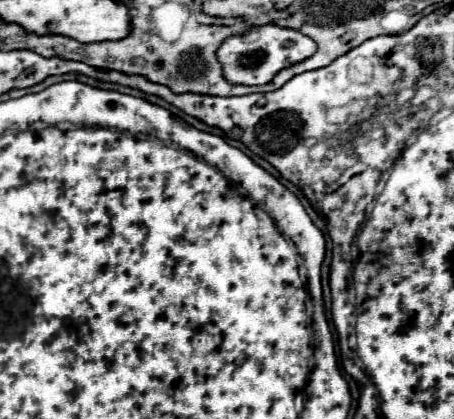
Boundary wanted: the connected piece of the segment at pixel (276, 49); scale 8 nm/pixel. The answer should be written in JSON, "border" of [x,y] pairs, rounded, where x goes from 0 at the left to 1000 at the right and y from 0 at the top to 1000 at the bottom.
{"border":[[[575,60],[575,64],[553,64],[540,84],[513,84],[500,88],[482,117],[478,117],[478,141],[491,160],[491,184],[513,198],[513,203],[584,203],[593,198],[619,165],[641,160],[676,136],[685,136],[698,122],[698,107],[685,88],[615,64],[615,60]]]}

